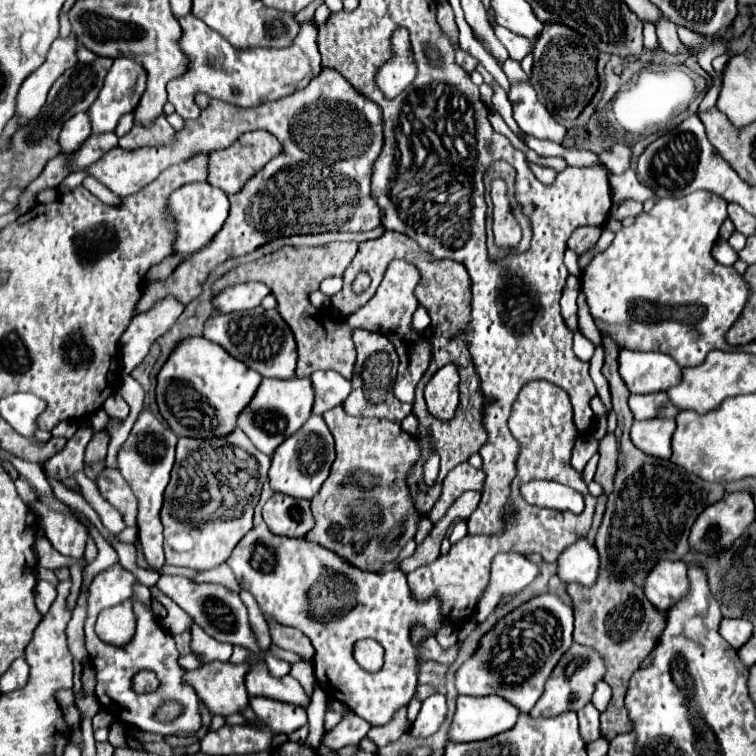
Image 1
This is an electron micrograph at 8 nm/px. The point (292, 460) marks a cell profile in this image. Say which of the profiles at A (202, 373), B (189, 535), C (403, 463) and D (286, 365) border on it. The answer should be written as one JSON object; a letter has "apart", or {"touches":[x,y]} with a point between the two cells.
{"A":"apart","B":{"touches":[269,467]},"C":{"touches":[334,454]},"D":"apart"}

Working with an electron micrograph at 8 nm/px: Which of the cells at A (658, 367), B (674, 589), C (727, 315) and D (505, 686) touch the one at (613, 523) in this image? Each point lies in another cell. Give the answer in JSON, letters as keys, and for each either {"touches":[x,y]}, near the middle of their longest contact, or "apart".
{"A":{"touches":[619,373]},"B":{"touches":[646,577]},"C":{"touches":[612,340]},"D":{"touches":[574,625]}}

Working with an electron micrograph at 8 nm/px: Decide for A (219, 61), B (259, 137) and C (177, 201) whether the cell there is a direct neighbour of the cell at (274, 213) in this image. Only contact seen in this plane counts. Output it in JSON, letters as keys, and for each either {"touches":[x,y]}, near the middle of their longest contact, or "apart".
{"A":{"touches":[269,101]},"B":{"touches":[265,165]},"C":{"touches":[216,232]}}

